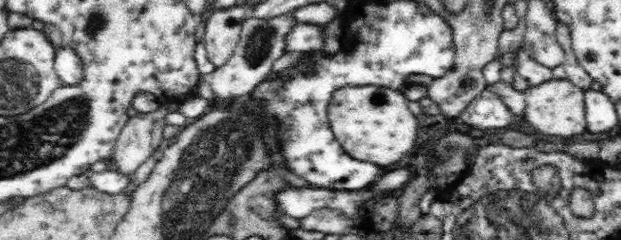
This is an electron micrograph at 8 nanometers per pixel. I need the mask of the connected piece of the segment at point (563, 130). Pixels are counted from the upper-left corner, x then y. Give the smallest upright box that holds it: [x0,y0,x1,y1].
[524,79,586,137]

